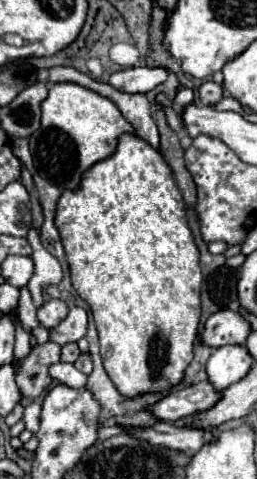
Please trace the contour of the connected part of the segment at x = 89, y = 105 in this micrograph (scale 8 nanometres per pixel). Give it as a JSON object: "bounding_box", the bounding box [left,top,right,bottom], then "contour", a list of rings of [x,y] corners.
{"bounding_box":[30,83,134,191],"contour":[[[58,83],[50,87],[48,99],[42,103],[42,125],[30,137],[30,151],[40,177],[46,177],[60,191],[66,191],[78,187],[82,175],[92,165],[108,159],[124,133],[134,133],[134,127],[110,99],[76,83]]]}

